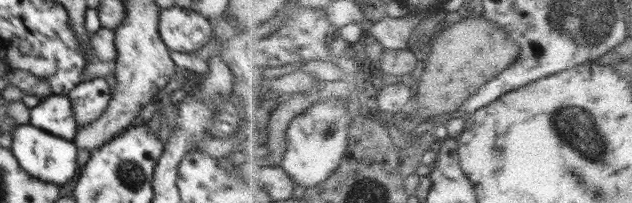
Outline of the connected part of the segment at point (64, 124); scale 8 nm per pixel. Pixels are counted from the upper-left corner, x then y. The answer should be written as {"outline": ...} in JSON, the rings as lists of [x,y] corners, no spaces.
{"outline":[[[53,94],[30,108],[29,124],[73,142],[78,125],[67,95]]]}

